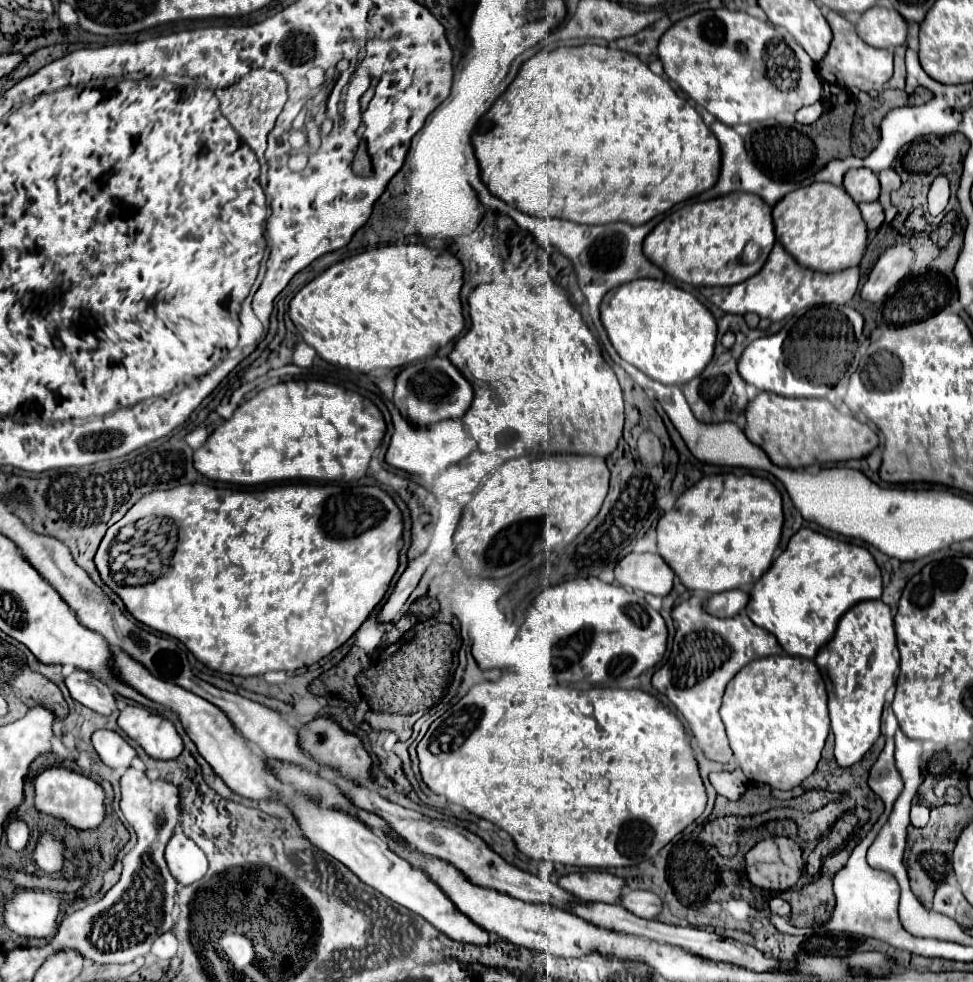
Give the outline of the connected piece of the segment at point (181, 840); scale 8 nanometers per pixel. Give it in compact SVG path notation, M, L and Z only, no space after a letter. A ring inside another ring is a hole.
M175 831L165 849L165 861L177 881L183 885L199 881L207 873L207 857L183 831Z

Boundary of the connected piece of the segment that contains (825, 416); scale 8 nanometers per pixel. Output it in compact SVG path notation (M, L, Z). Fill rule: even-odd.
M769 391L757 393L745 409L743 433L759 445L775 465L807 467L813 463L861 459L871 453L879 439L877 433L851 415L839 413L827 399L789 399Z

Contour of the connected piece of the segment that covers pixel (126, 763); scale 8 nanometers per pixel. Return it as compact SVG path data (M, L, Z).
M99 729L93 733L91 739L93 739L93 747L99 753L101 761L111 769L125 771L131 767L131 761L137 757L135 749L115 731Z

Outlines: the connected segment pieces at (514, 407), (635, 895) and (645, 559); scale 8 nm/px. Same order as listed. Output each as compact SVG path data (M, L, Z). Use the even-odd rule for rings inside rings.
M553 283L541 285L541 287L521 287L515 289L511 285L479 285L471 295L469 295L469 315L471 315L471 329L465 337L461 337L449 359L455 363L455 367L463 373L463 377L471 383L475 391L475 399L469 407L469 411L463 415L463 425L467 427L469 435L477 441L477 449L483 453L495 453L499 459L509 461L515 457L531 455L531 453L595 453L597 457L607 457L609 453L615 451L617 441L623 433L623 397L621 397L621 387L619 381L613 373L613 369L605 363L601 349L583 323L581 315L571 307L567 301L565 293L561 287L555 287Z
M623 891L619 905L643 919L651 919L663 909L661 899L651 891Z
M629 553L615 565L615 581L629 589L665 597L673 587L675 573L657 553Z

